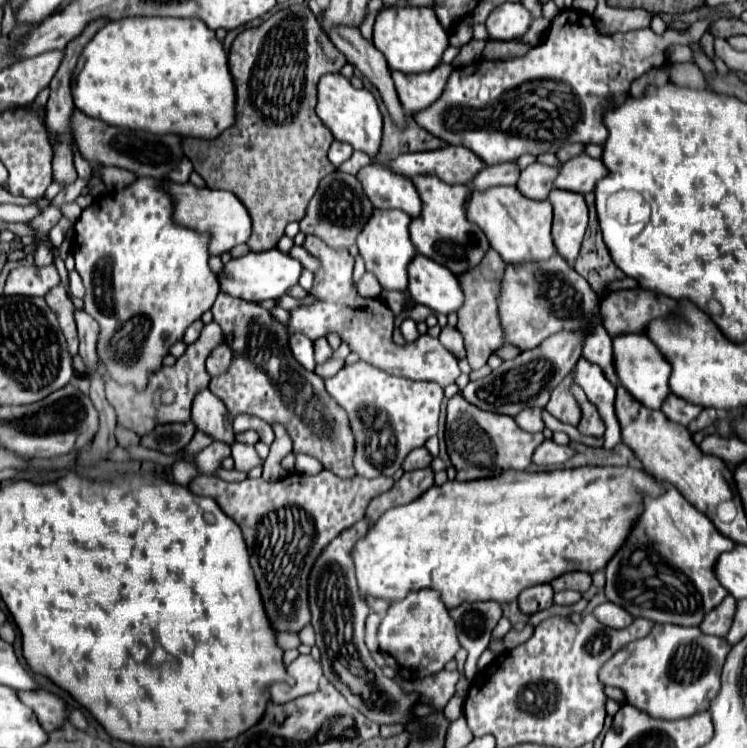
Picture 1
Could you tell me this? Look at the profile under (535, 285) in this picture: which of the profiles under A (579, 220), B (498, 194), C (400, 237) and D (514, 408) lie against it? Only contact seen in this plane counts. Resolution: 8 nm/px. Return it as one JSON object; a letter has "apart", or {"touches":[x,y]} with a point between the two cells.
{"A":{"touches":[564,258]},"B":{"touches":[531,260]},"C":"apart","D":{"touches":[551,335]}}

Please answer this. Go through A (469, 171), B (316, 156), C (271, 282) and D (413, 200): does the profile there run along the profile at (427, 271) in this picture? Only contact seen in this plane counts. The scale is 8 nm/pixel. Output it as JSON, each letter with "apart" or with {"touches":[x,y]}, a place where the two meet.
{"A":"apart","B":"apart","C":"apart","D":"apart"}

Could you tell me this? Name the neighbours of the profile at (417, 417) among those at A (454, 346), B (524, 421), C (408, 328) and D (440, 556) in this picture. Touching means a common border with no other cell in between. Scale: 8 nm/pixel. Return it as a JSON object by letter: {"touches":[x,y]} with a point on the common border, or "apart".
{"A":"apart","B":"apart","C":"apart","D":"apart"}

